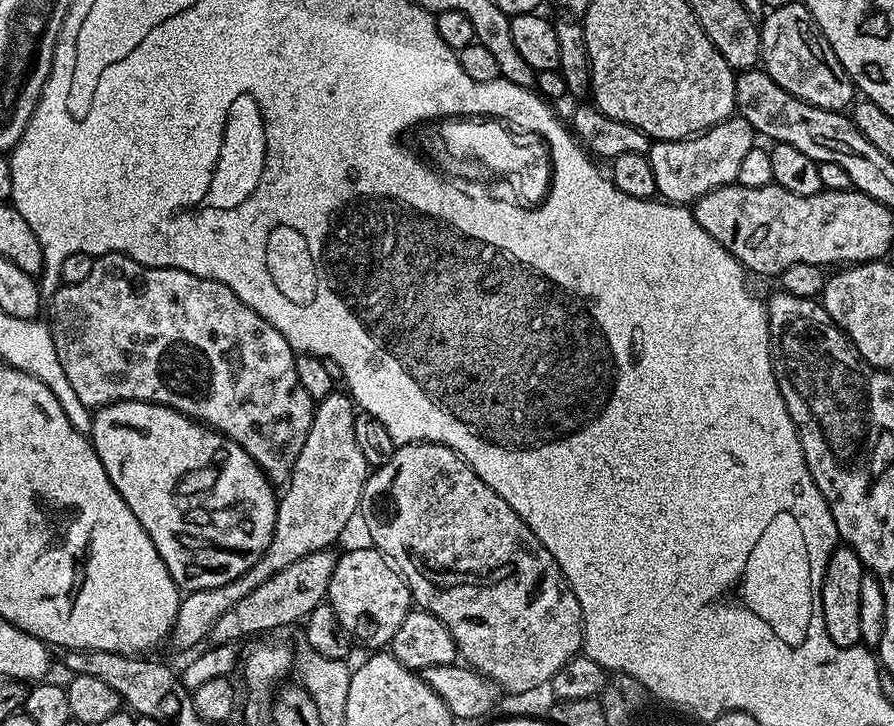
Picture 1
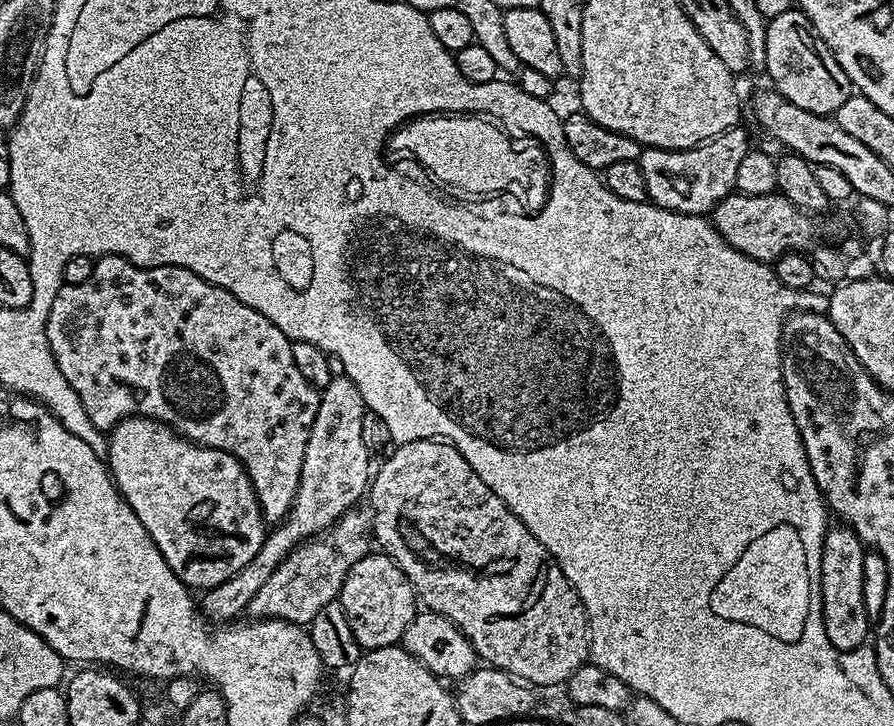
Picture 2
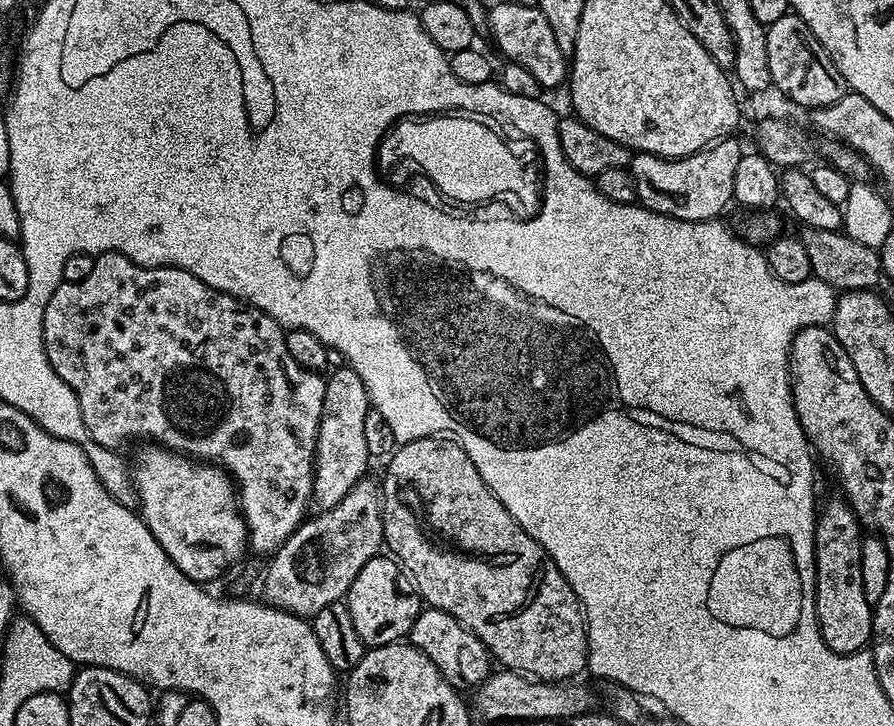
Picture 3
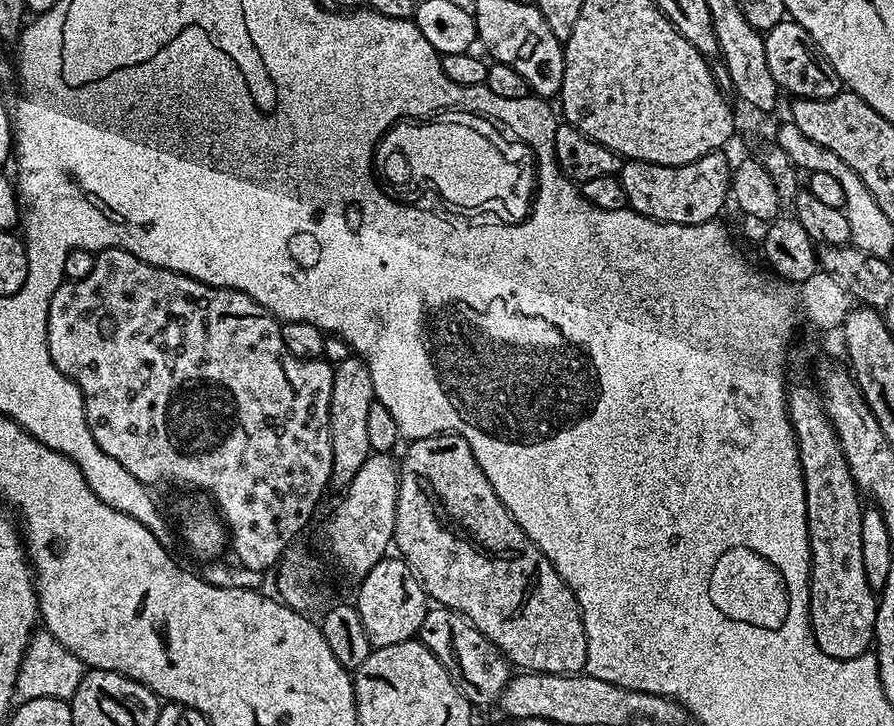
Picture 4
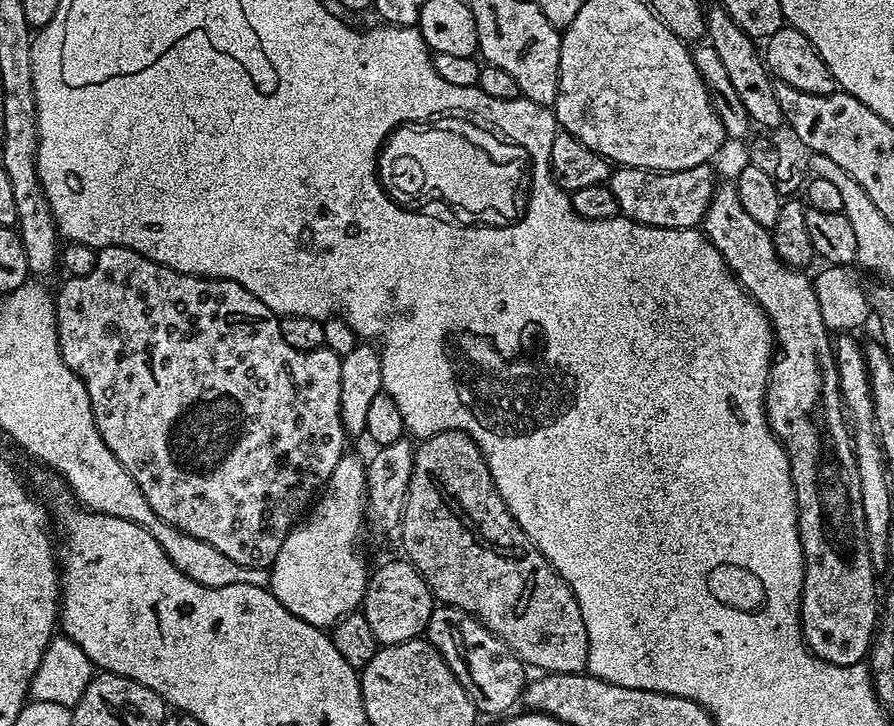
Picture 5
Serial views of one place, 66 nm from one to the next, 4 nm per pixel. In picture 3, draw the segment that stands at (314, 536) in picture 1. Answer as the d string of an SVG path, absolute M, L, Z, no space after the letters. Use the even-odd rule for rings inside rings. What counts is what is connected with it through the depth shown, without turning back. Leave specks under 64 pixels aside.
M347 366L338 368L327 373L324 381L326 386L326 394L322 402L322 418L318 426L318 438L316 439L316 466L312 469L312 504L319 509L320 512L330 510L334 506L338 506L338 502L342 502L342 498L346 498L346 494L350 494L354 490L354 486L359 480L365 479L370 463L370 457L366 450L366 414L369 410L368 395L366 394L366 386L362 386L362 378L358 378L358 374L354 374L354 370Z

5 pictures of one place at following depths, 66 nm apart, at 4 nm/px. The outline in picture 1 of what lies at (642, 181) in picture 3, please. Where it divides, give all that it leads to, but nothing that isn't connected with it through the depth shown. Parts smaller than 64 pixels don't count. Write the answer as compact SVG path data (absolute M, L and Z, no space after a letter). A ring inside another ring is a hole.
M733 114L727 116L722 122L710 126L704 132L699 132L697 136L688 136L685 140L655 141L648 151L647 157L650 162L650 170L654 170L657 193L669 204L695 205L697 200L710 194L710 190L718 190L727 184L736 183L738 165L746 159L746 154L750 154L750 150L757 140L758 133L752 129L750 122L746 122L746 118L742 118L739 114Z

